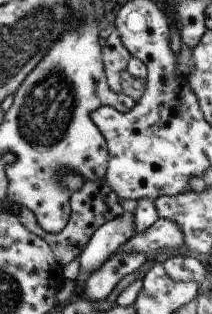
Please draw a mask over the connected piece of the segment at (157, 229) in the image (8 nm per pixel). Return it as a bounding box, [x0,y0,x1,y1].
[117,216,184,255]

